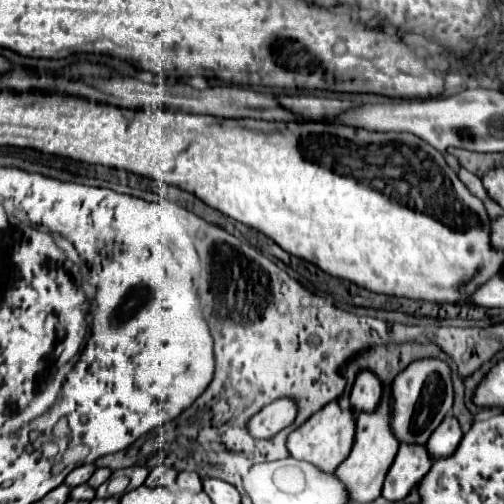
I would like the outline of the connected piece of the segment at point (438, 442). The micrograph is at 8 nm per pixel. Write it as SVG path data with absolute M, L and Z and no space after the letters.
M448 415L442 421L442 425L438 425L438 429L430 435L430 439L426 443L430 459L436 461L436 459L442 459L442 457L450 457L458 449L460 439L462 439L460 425L454 417Z

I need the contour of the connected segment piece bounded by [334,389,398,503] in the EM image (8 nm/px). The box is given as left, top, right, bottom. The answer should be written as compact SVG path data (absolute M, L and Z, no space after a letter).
M386 389L378 413L362 413L362 417L356 417L356 435L352 451L334 471L334 477L338 477L344 483L350 503L370 503L380 497L386 471L392 465L394 455L398 451L398 441L390 437L390 425L386 425L386 401L390 401L388 393L390 389Z

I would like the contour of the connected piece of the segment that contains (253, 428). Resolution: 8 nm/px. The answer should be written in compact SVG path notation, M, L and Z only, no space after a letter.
M278 399L266 405L262 411L258 411L254 417L250 417L244 429L254 439L272 439L278 431L288 427L294 421L294 417L294 401Z

